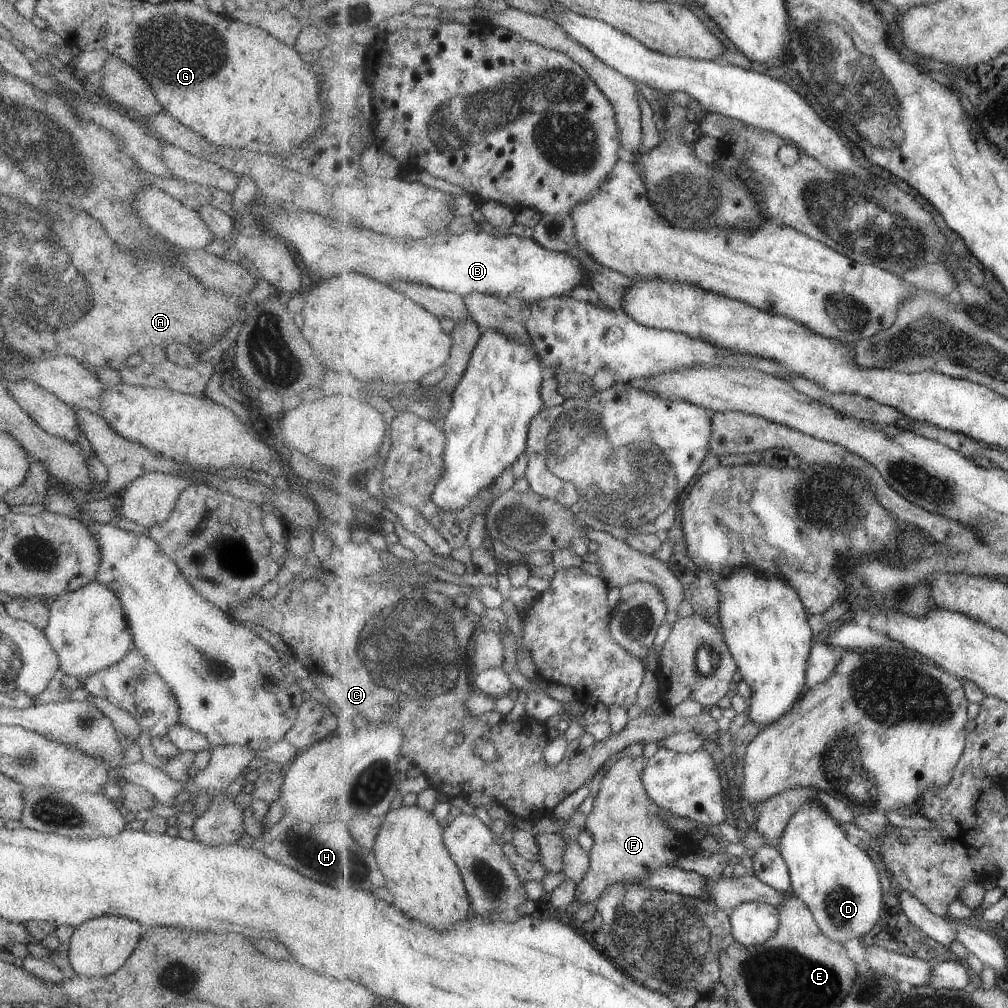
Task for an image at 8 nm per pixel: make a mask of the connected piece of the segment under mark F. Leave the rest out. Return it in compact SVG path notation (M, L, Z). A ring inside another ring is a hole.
M642 755L633 758L625 756L619 759L601 780L599 792L593 803L592 811L587 815L586 828L595 839L595 844L590 851L590 869L576 890L576 900L581 903L598 902L599 898L611 885L615 883L640 883L649 878L657 868L670 866L675 868L677 857L686 856L691 848L690 836L686 833L669 828L668 819L672 814L655 804L651 796L647 794L643 784L643 772L647 768L648 759Z

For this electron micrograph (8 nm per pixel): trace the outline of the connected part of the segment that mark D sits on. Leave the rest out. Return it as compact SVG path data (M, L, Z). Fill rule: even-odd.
M805 802L799 807L795 816L789 821L780 842L779 849L789 865L793 893L814 912L815 920L825 936L829 936L839 944L853 938L863 939L863 936L867 936L879 922L883 910L885 892L883 892L879 870L873 858L861 847L862 845L856 845L856 841L845 834L841 823L837 822L837 819L831 816L827 808L819 802Z

